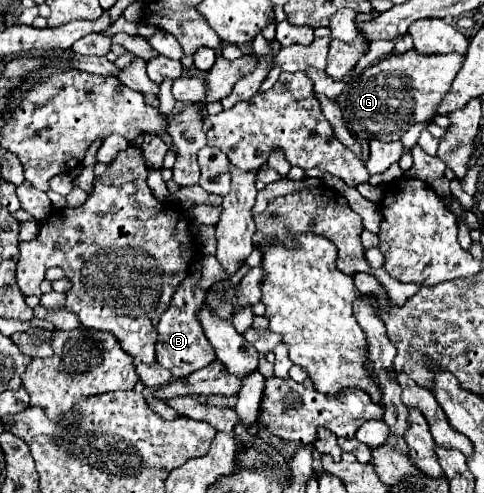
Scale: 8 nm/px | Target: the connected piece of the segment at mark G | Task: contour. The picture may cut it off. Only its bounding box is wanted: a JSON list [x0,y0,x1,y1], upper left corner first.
[338,49,464,141]

